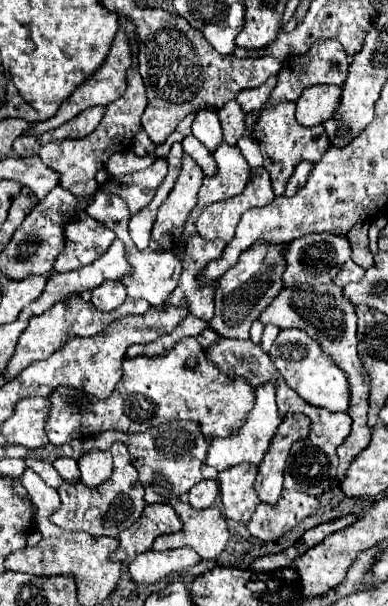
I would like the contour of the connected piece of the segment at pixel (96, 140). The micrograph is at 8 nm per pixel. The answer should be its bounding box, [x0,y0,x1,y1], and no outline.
[38,68,148,196]

